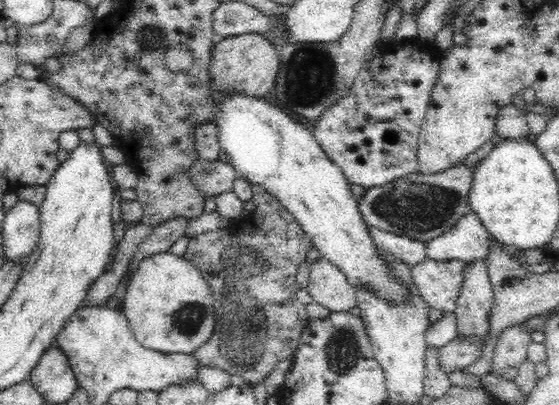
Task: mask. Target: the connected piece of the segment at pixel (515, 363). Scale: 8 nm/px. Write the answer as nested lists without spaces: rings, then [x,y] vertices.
[[[526,322],[502,330],[493,349],[491,373],[494,373],[494,378],[514,381],[520,364],[528,357],[532,332]]]

